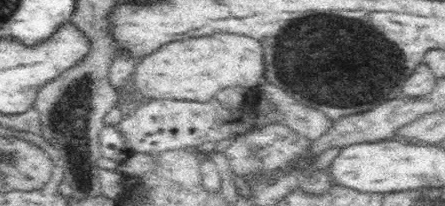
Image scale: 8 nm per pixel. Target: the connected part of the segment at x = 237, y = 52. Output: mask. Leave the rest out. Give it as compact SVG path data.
M212 35L212 37L198 37L178 43L168 43L154 53L142 58L137 63L133 78L133 86L148 98L154 100L182 100L206 103L212 98L221 98L224 89L244 88L253 90L266 83L266 65L264 65L264 49L262 43L250 39L246 35Z

